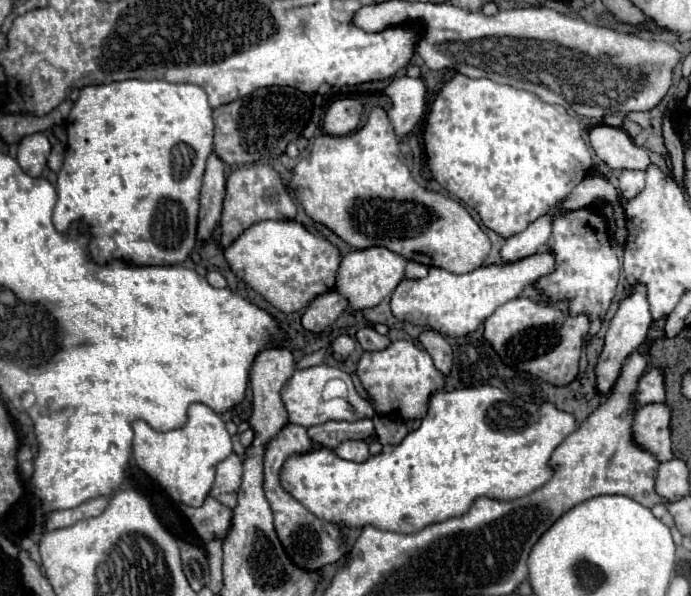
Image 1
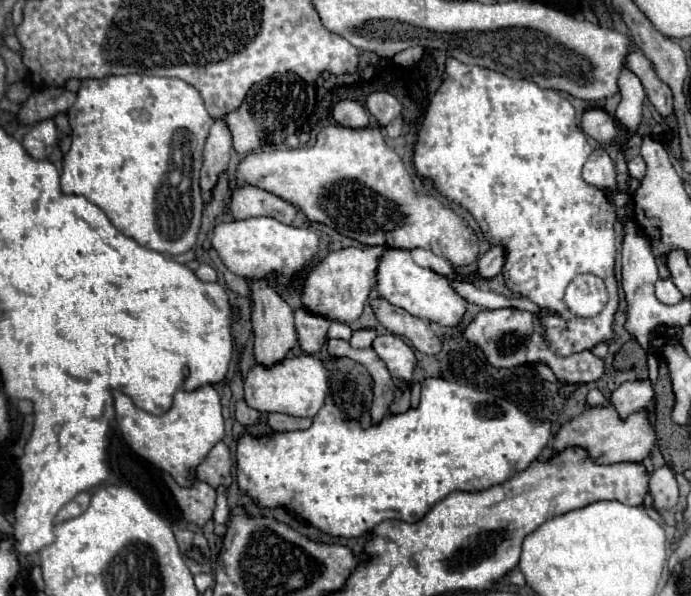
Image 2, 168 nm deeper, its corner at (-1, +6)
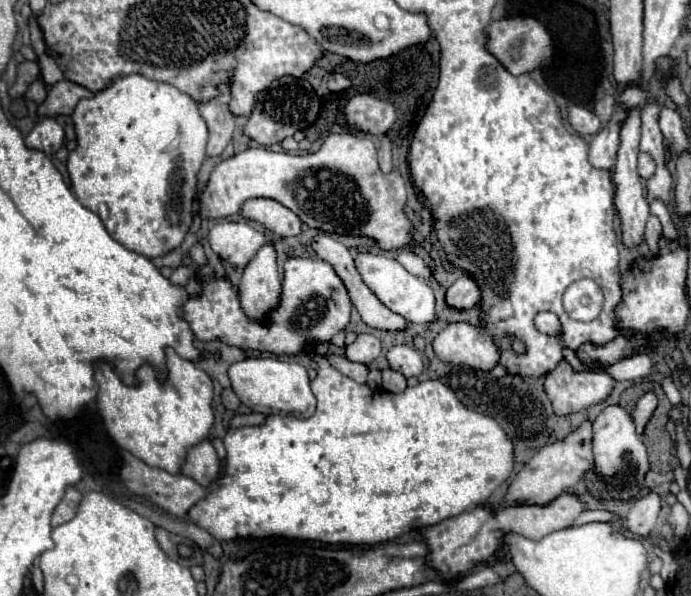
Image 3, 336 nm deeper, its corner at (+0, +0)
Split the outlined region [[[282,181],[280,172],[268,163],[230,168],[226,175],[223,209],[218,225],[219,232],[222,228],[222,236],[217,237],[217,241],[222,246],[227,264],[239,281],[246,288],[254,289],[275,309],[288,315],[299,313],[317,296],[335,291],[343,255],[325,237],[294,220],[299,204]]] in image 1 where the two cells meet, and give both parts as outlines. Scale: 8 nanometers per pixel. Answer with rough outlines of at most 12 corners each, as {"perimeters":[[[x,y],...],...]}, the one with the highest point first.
{"perimeters":[[[268,163],[228,170],[222,249],[299,204]],[[264,220],[223,249],[282,313],[335,291],[341,250],[296,220]]]}

